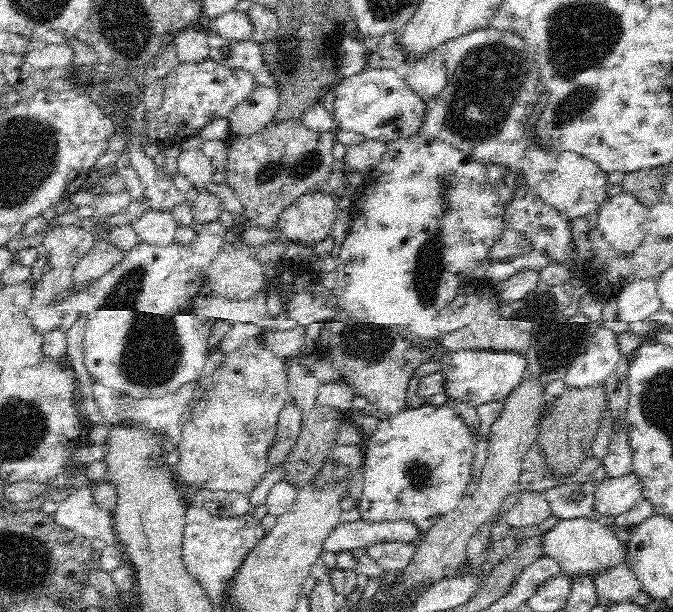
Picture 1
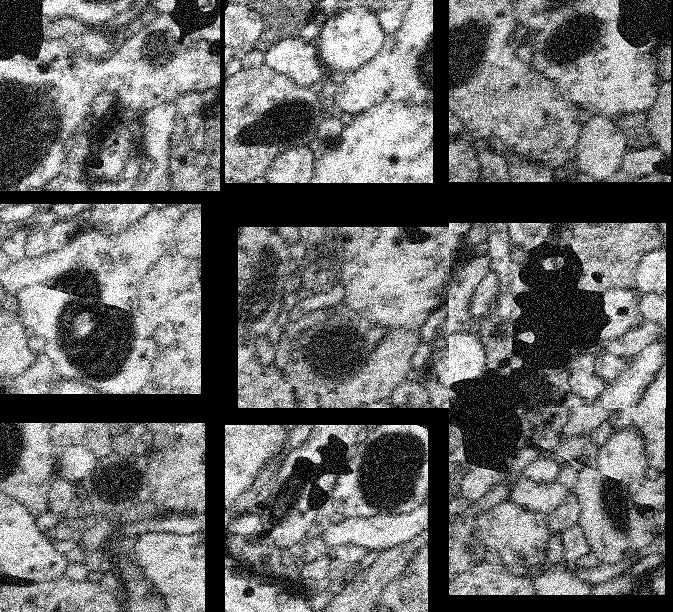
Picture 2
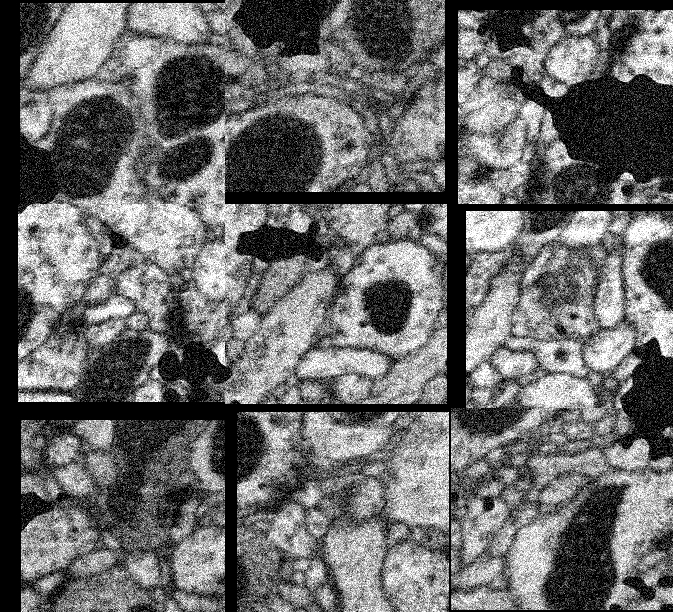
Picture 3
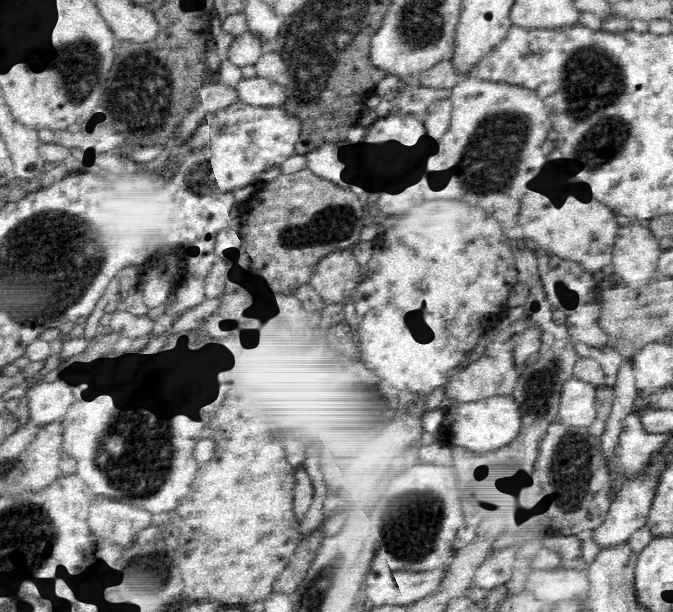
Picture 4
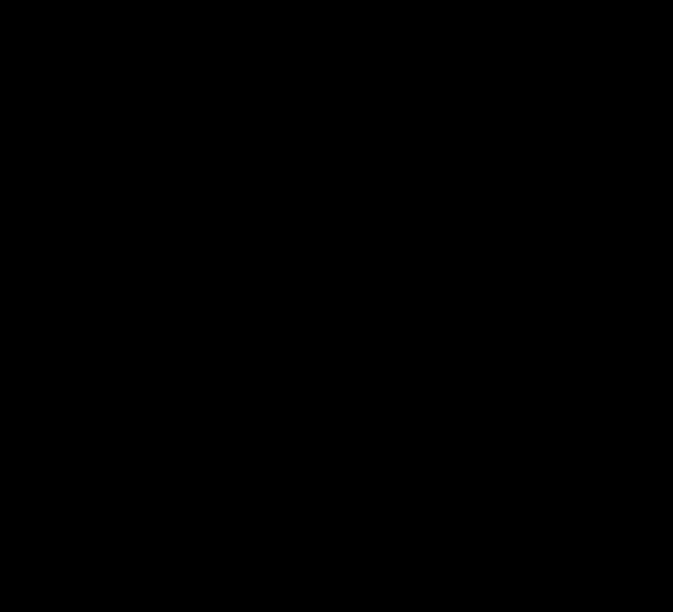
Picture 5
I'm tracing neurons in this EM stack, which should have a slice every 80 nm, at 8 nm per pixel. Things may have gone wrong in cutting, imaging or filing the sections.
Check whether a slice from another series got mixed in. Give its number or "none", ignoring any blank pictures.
none

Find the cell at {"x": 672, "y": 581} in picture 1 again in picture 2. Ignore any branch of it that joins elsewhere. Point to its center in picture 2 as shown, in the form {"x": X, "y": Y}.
{"x": 623, "y": 459}

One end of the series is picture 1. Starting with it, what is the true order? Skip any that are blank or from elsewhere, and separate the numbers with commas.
1, 3, 4, 2

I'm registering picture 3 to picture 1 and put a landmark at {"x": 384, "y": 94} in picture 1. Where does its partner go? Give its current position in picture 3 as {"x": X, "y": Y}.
{"x": 216, "y": 556}

